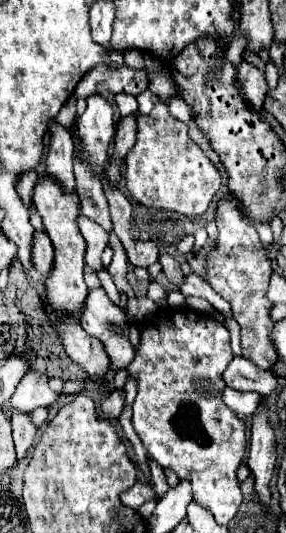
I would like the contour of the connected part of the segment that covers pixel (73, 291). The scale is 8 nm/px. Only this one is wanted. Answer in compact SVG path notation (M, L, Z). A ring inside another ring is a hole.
M45 174L35 184L33 202L35 202L39 216L43 218L47 236L51 238L55 246L55 266L53 266L53 272L45 278L49 308L55 312L79 314L83 310L85 296L87 296L87 284L83 280L87 242L79 232L79 216L83 214L79 196L77 192L73 192L73 196L65 196L65 192L59 192L59 184L55 184L55 180L51 180L51 176Z

